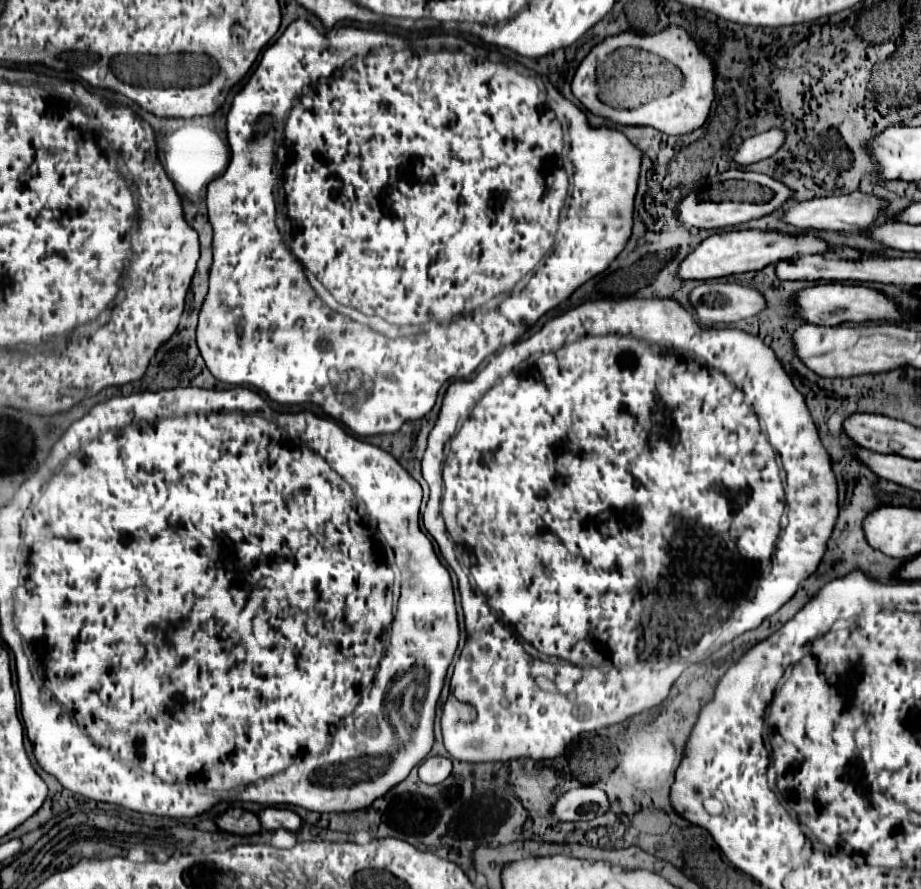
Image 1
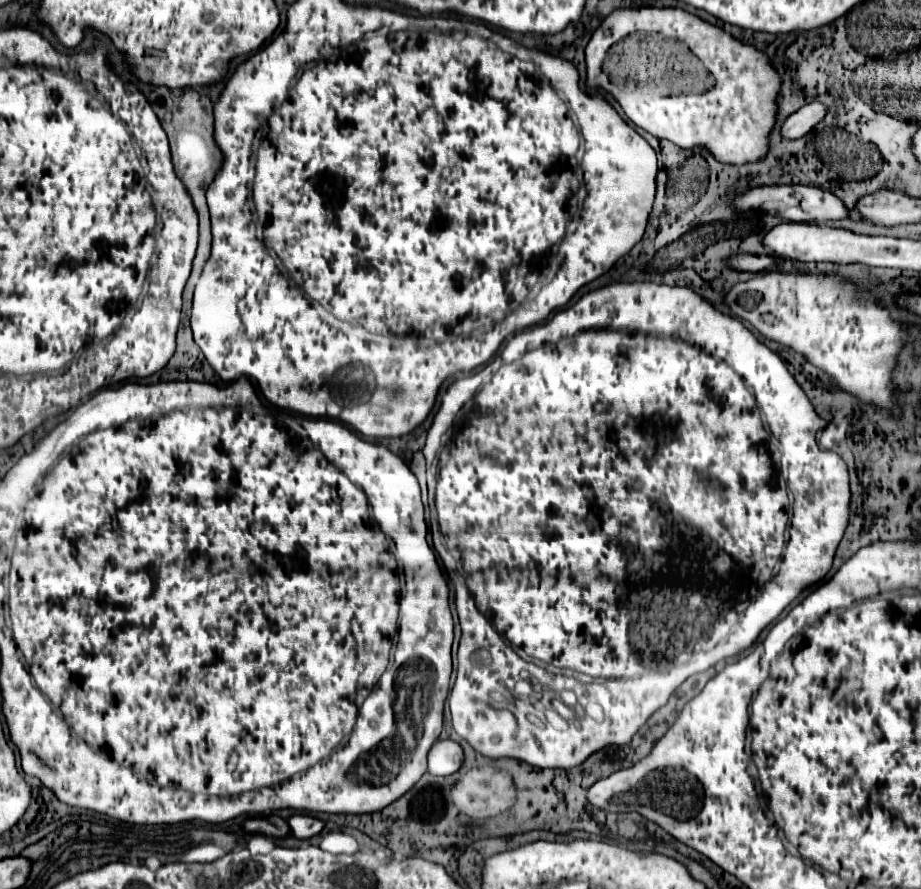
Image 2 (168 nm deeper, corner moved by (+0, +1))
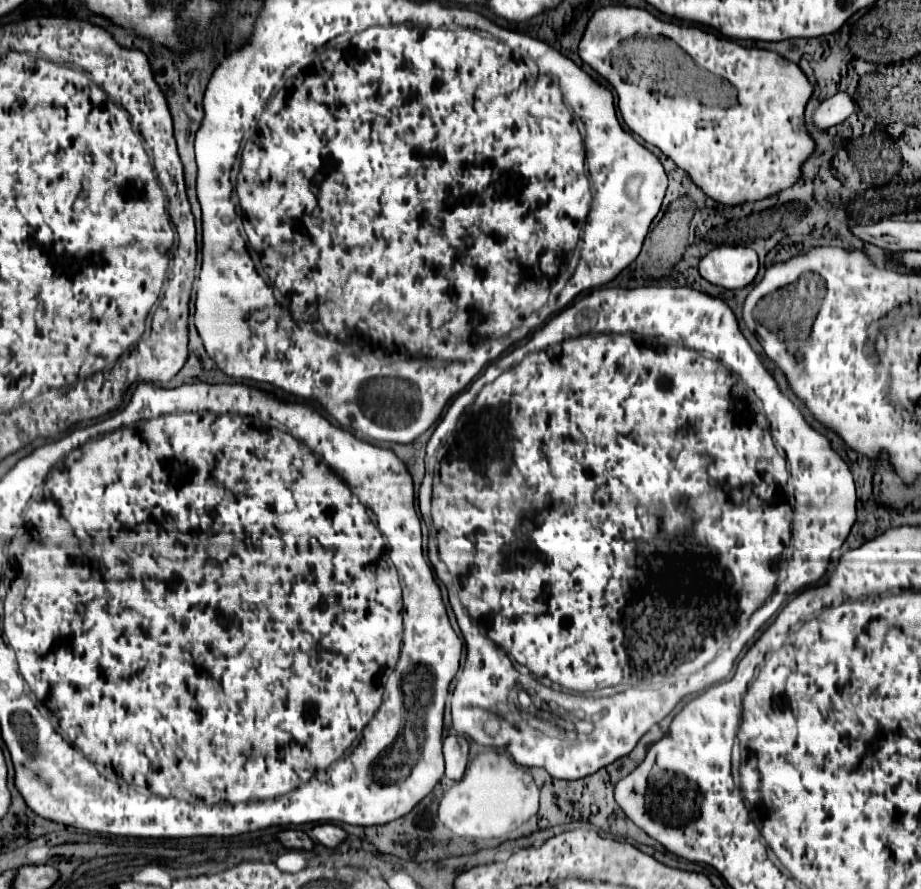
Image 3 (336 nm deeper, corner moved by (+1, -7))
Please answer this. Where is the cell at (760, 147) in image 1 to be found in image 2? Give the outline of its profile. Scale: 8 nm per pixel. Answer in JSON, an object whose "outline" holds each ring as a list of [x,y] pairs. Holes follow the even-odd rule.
{"outline":[[[812,101],[804,105],[802,109],[798,109],[786,119],[786,123],[782,125],[782,135],[788,139],[800,139],[810,129],[814,129],[820,123],[820,119],[826,117],[826,111],[828,107],[820,101]]]}

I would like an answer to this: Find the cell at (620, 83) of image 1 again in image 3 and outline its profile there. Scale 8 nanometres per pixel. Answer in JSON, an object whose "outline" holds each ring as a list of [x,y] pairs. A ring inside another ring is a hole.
{"outline":[[[603,7],[591,17],[579,43],[579,55],[615,89],[625,125],[643,141],[659,147],[691,175],[697,187],[719,203],[757,201],[791,187],[799,179],[801,163],[813,153],[813,141],[803,125],[803,111],[813,87],[795,63],[775,51],[747,49],[713,31],[661,19],[647,9]],[[635,33],[667,35],[701,67],[715,65],[713,73],[737,89],[737,105],[729,109],[705,107],[693,99],[669,99],[671,95],[665,95],[659,87],[649,87],[649,67],[637,67],[627,55],[621,55],[621,39]],[[629,83],[637,87],[629,87]],[[639,87],[655,89],[657,95]]]}

